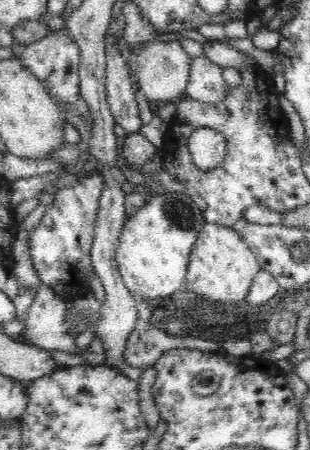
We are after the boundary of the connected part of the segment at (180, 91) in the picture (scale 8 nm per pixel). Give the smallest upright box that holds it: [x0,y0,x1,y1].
[136,41,192,102]

